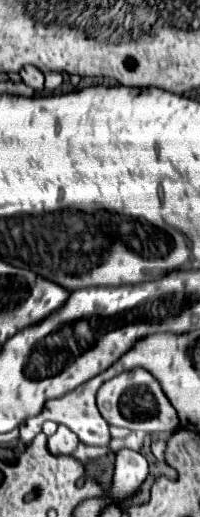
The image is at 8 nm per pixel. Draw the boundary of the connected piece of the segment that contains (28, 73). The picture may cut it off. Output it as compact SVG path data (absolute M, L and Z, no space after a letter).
M27 65L27 67L23 67L23 71L21 71L19 75L23 77L23 83L25 83L25 85L29 85L31 89L35 89L35 91L43 91L45 77L43 77L43 73L41 73L37 67Z

